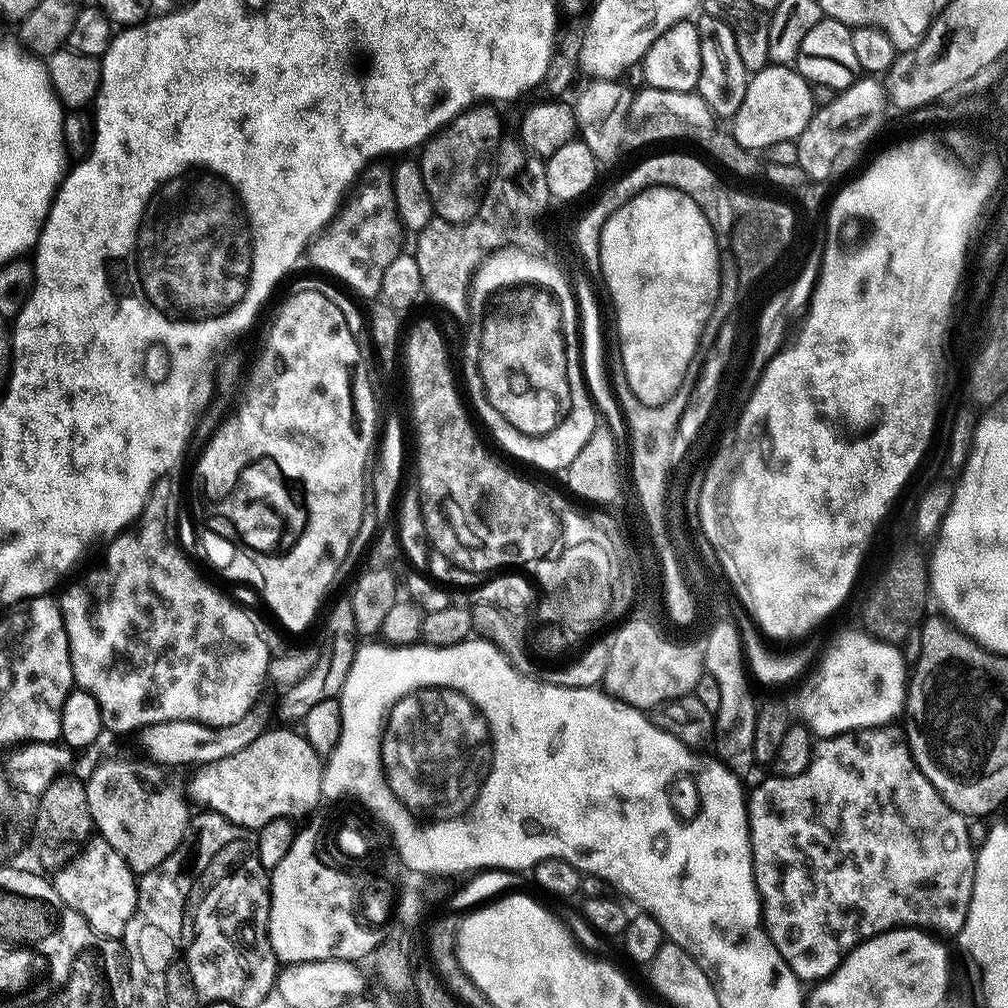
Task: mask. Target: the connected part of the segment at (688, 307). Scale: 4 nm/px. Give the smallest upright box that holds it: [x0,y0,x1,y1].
[600,188,721,406]

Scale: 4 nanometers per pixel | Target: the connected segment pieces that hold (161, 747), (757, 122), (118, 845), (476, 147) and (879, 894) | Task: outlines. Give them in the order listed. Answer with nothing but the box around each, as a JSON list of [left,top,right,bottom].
[[148,702,269,766],[730,63,814,150],[83,760,183,874],[418,102,502,224],[747,726,977,982]]

